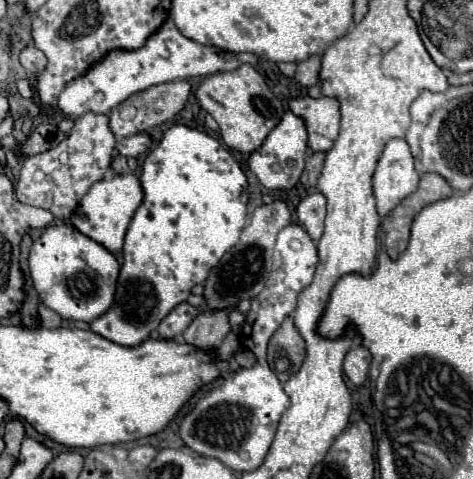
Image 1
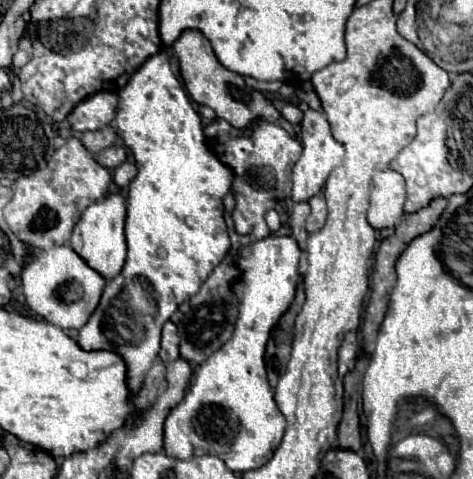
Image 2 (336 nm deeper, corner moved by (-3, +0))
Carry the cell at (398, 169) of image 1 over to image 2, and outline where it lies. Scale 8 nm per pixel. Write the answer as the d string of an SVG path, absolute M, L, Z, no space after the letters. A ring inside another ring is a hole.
M384 170L370 188L368 222L372 228L394 228L404 214L404 178L394 170Z

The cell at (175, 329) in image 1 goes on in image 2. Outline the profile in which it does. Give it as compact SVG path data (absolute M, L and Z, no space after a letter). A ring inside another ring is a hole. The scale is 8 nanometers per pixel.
M168 320L164 326L162 326L162 342L160 342L160 348L162 348L162 354L166 360L176 360L180 354L178 354L178 346L180 346L180 336L178 336L178 328Z

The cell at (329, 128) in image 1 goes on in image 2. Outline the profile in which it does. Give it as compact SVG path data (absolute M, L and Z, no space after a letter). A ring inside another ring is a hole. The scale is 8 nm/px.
M316 110L304 112L304 120L300 122L300 142L302 142L302 154L298 162L292 166L292 200L308 200L316 196L324 188L330 172L340 164L344 156L344 146L332 138L324 114Z

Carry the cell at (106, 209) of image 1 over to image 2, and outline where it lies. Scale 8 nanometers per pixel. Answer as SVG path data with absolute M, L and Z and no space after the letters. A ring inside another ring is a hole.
M110 194L104 200L88 206L72 230L70 248L78 256L82 256L90 268L98 270L98 274L102 274L106 280L118 276L122 272L122 266L124 266L124 258L126 258L126 242L122 236L124 218L126 218L124 198L120 194Z

